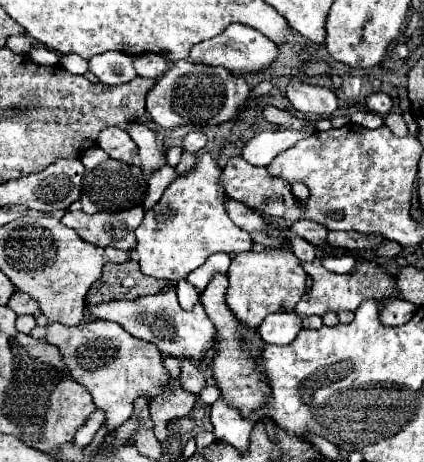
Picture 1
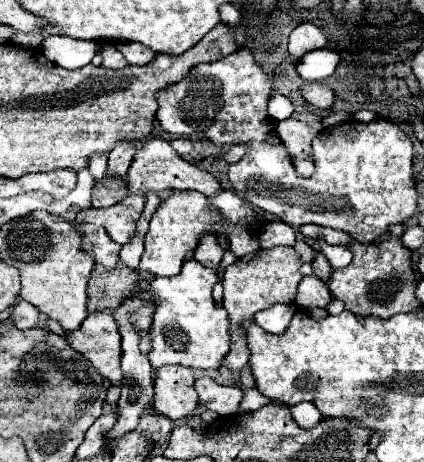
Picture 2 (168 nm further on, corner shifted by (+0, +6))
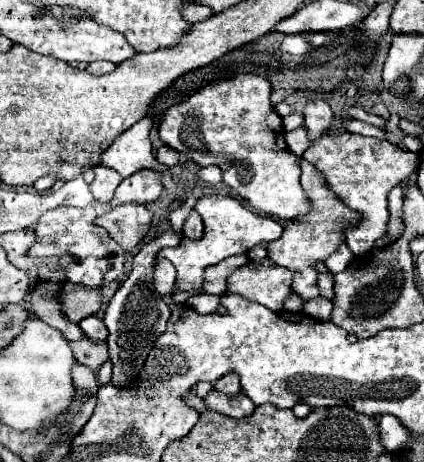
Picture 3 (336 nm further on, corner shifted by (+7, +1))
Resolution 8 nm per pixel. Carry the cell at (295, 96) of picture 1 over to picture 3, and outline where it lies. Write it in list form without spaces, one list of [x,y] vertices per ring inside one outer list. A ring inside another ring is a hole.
[[[314,99],[314,101],[306,103],[304,127],[308,129],[308,135],[312,137],[312,141],[330,129],[330,121],[332,121],[332,111],[330,111],[330,105],[326,101]]]

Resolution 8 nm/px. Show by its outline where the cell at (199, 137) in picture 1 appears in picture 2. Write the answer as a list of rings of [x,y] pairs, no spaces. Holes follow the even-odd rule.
[[[175,138],[175,140],[171,140],[171,146],[175,148],[175,152],[179,156],[187,156],[193,150],[193,142],[187,138]]]

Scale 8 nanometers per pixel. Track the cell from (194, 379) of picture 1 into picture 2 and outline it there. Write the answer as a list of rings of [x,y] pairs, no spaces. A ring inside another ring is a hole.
[[[203,376],[195,380],[195,390],[199,394],[199,404],[219,416],[229,416],[239,412],[243,390],[239,386],[221,386],[213,378]]]

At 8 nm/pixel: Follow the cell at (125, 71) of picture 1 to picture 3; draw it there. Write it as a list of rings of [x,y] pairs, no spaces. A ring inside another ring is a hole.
[[[94,61],[94,63],[90,63],[86,69],[88,69],[92,75],[106,75],[106,73],[114,71],[116,65],[110,63],[110,61]]]

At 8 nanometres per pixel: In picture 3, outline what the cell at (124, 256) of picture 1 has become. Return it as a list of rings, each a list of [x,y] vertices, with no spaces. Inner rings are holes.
[[[56,207],[46,211],[32,229],[36,231],[38,241],[32,245],[32,257],[58,255],[60,265],[66,269],[66,279],[84,287],[102,287],[112,279],[122,277],[124,269],[124,249],[98,225],[94,219],[102,213],[102,207]]]

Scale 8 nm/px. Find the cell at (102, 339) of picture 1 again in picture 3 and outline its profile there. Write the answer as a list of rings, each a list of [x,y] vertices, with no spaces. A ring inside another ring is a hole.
[[[96,315],[82,319],[78,325],[88,339],[94,339],[94,341],[106,341],[108,339],[108,329],[102,323],[102,319],[98,319]]]

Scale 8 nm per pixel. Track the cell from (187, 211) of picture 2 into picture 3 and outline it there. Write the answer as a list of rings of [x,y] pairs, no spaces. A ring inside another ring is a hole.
[[[156,257],[154,263],[154,287],[160,295],[168,295],[174,291],[174,281],[176,281],[176,271],[174,265],[168,259]]]

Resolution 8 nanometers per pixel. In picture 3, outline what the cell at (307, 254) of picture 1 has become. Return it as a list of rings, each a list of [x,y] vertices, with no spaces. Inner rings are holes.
[[[320,273],[318,275],[318,289],[320,289],[320,295],[326,297],[326,299],[332,299],[334,297],[334,291],[332,291],[332,275],[330,273]]]

